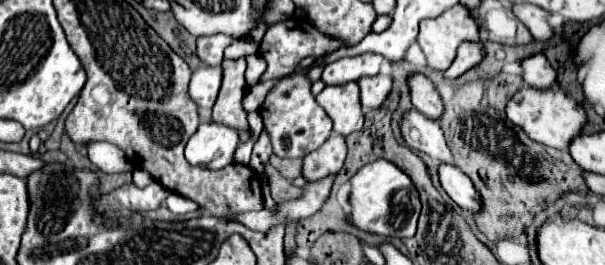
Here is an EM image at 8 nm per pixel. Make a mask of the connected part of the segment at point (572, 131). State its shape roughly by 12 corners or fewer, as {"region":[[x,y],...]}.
{"region":[[524,87],[506,115],[530,139],[568,151],[586,111],[562,89]]}

